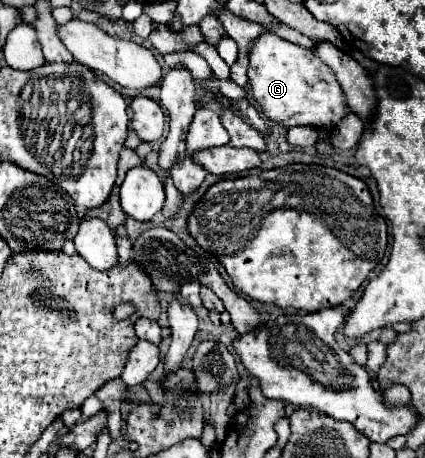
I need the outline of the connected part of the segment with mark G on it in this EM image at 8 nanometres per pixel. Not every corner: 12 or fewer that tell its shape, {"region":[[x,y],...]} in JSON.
{"region":[[260,35],[252,95],[272,123],[334,131],[348,115],[314,51]]}

